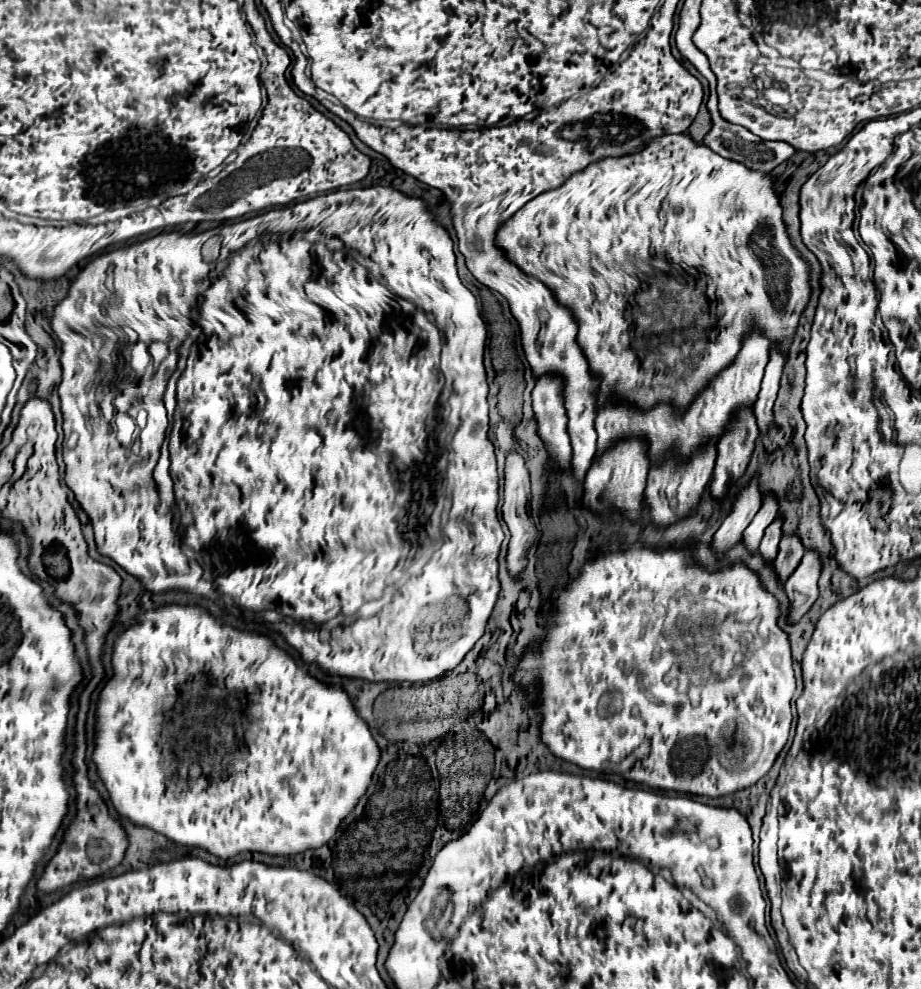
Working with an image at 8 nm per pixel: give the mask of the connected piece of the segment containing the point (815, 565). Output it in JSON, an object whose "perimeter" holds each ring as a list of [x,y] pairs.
{"perimeter":[[[808,551],[796,571],[786,581],[784,589],[790,601],[790,613],[788,613],[788,625],[796,625],[806,611],[812,607],[812,603],[818,599],[818,577],[820,577],[820,559],[814,551]]]}

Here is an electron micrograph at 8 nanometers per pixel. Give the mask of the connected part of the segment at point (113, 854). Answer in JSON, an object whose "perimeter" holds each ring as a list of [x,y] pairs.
{"perimeter":[[[80,737],[78,739],[76,759],[74,759],[74,765],[76,765],[74,783],[76,783],[76,789],[80,791],[78,801],[76,801],[78,815],[76,815],[74,823],[70,825],[58,853],[52,857],[52,861],[48,863],[44,875],[38,881],[38,887],[44,893],[52,893],[52,891],[64,889],[68,885],[100,877],[102,873],[106,873],[106,871],[114,869],[116,865],[120,865],[120,861],[124,859],[124,853],[128,849],[128,835],[126,835],[124,827],[116,819],[110,817],[104,799],[92,787],[92,783],[88,779],[88,767],[84,763],[84,759],[86,759],[86,743],[82,743],[82,737]]]}

